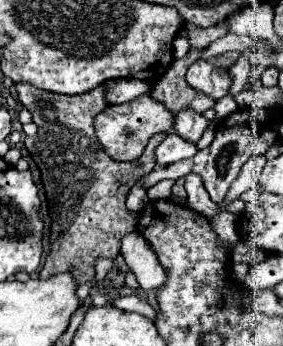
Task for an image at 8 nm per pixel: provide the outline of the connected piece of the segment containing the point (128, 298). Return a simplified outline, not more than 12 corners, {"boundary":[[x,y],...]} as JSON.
{"boundary":[[137,293],[113,301],[119,309],[137,311],[155,321],[157,311]]}

